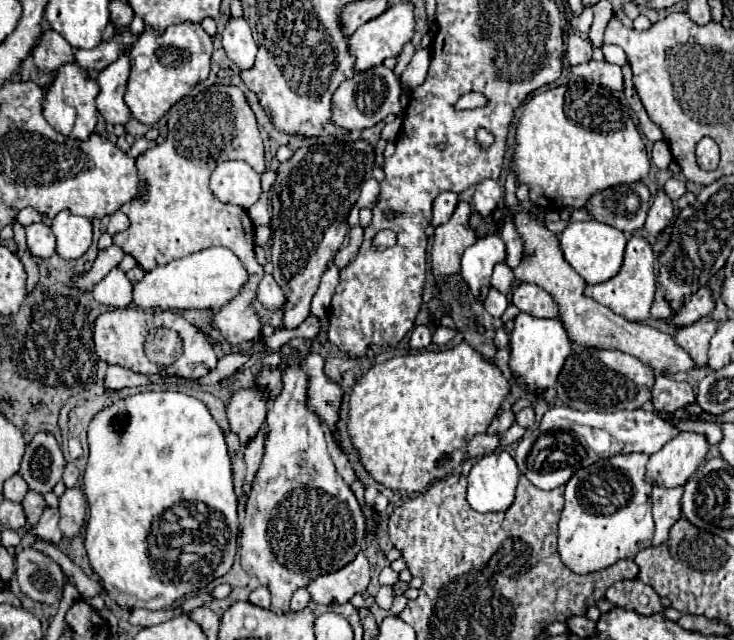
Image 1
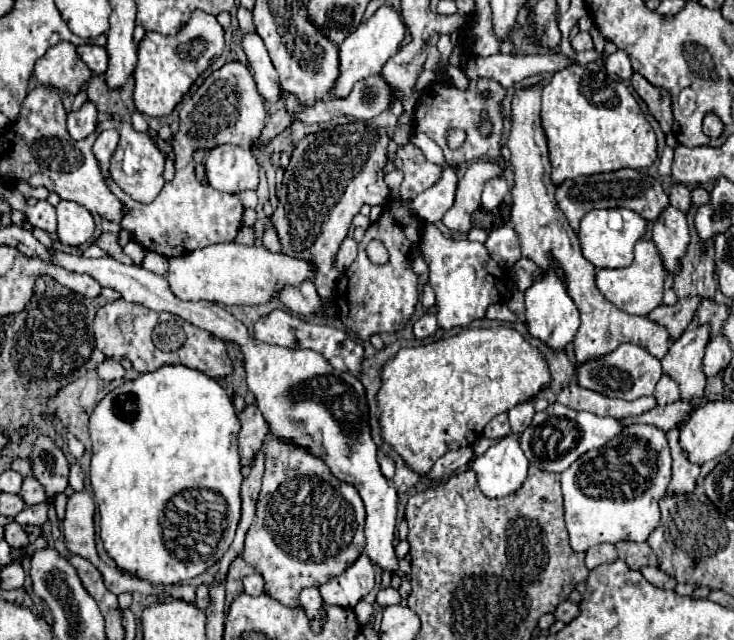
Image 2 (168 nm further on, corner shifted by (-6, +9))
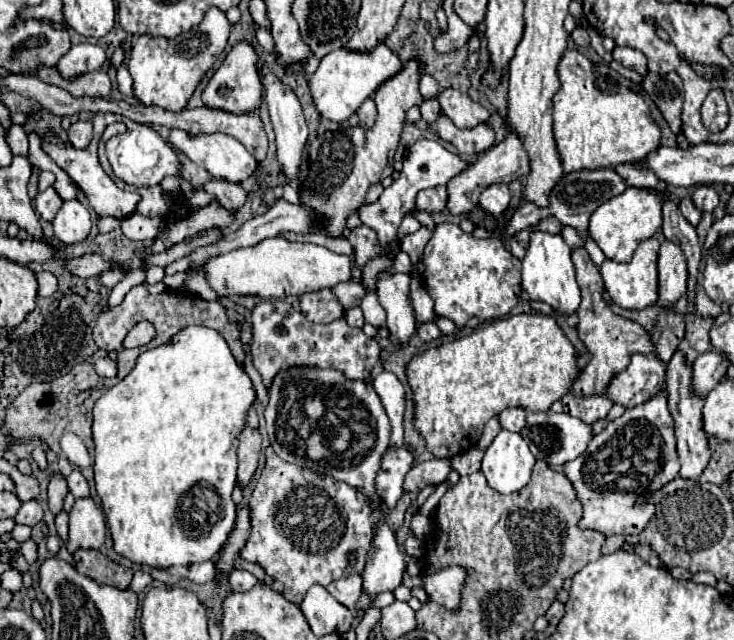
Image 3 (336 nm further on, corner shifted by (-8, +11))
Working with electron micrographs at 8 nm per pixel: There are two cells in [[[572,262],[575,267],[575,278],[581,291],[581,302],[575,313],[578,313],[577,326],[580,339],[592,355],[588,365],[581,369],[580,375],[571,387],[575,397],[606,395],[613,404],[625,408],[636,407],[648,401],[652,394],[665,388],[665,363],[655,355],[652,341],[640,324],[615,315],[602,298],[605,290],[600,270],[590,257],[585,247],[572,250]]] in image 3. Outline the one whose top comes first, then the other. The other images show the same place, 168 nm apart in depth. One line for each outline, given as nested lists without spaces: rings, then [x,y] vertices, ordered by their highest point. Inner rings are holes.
[[[585,247],[572,250],[571,259],[574,262],[576,282],[581,291],[581,302],[575,312],[578,313],[579,318],[577,329],[580,339],[592,355],[588,365],[581,369],[580,375],[573,383],[571,393],[575,397],[605,395],[612,379],[630,364],[632,355],[635,353],[655,354],[655,348],[653,348],[652,341],[649,341],[648,333],[640,324],[615,315],[606,304],[602,298],[602,292],[605,288],[600,270],[588,256]]]
[[[635,353],[626,369],[612,379],[605,395],[613,404],[636,407],[665,388],[665,372],[665,363],[655,354]]]

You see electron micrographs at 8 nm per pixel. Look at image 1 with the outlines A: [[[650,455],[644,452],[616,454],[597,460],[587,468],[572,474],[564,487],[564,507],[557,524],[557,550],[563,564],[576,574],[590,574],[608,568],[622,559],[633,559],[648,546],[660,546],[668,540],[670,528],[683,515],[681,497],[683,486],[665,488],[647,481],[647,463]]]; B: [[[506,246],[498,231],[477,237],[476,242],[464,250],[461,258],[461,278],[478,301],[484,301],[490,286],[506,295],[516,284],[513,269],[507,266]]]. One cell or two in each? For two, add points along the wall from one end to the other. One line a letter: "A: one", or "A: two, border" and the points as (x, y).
A: two, border (653, 486), (650, 493), (654, 525), (652, 544)
B: two, border (504, 261), (499, 261), (493, 267), (489, 280), (491, 285)

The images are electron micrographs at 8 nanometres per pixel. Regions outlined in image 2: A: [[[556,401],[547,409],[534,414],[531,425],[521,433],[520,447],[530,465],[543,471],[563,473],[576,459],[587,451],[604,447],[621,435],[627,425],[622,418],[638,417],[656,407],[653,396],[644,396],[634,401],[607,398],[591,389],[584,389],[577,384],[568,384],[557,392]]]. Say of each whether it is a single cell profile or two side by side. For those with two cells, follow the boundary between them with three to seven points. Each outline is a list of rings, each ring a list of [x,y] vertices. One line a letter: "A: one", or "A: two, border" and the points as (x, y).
A: two, border (556, 401), (575, 409), (589, 410), (597, 414), (621, 418)

